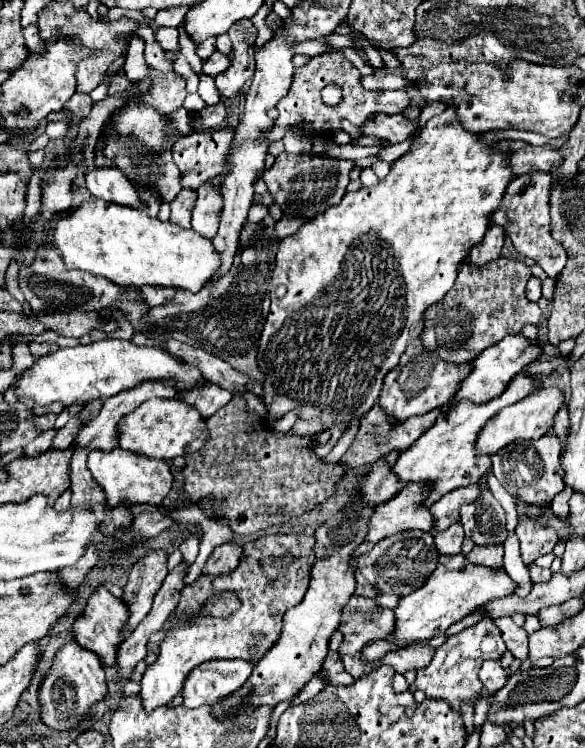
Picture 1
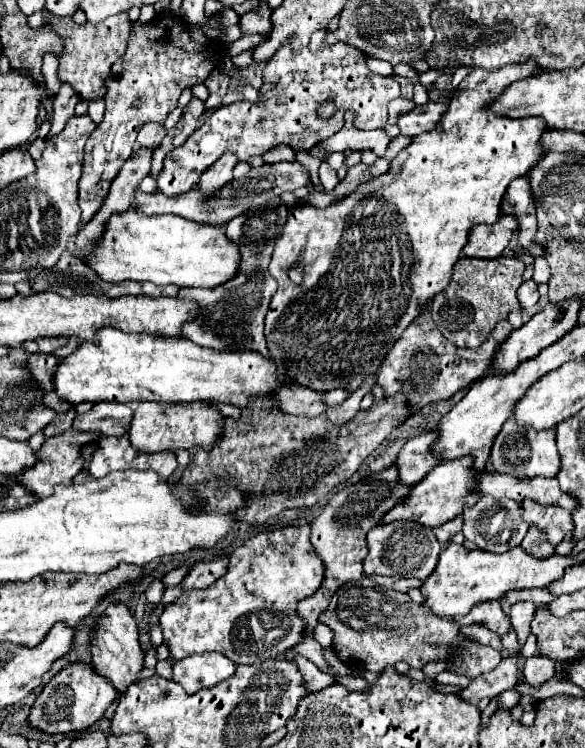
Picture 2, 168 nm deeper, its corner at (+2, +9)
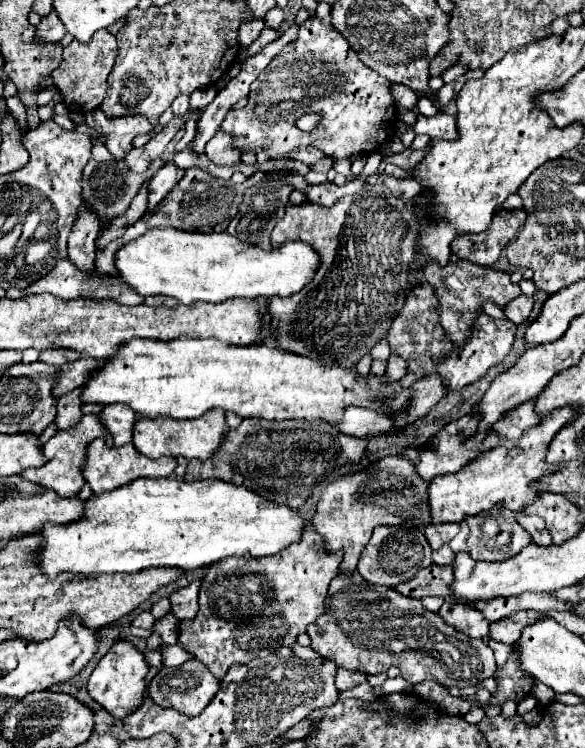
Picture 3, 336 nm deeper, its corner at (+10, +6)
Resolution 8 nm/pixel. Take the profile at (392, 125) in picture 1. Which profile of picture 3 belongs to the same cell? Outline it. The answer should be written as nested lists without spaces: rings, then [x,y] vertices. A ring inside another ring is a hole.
[[[437,112],[435,116],[427,118],[417,114],[415,124],[411,126],[415,134],[427,134],[433,140],[455,140],[457,138],[457,122],[447,112]]]

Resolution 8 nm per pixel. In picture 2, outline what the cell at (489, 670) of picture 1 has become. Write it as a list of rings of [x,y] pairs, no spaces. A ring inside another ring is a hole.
[[[349,583],[341,585],[319,621],[331,627],[331,647],[337,657],[355,671],[381,673],[397,661],[405,661],[413,669],[421,669],[429,661],[445,661],[445,657],[449,657],[447,671],[475,679],[493,671],[501,661],[501,653],[497,649],[477,645],[477,641],[461,637],[461,627],[451,617],[433,617],[433,613],[425,613],[419,603],[413,603],[409,595],[379,585],[377,589],[361,589],[361,585]],[[359,627],[369,627],[367,635],[359,637],[359,631],[365,631]]]

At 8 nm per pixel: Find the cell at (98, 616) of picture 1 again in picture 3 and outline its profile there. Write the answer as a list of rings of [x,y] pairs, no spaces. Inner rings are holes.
[[[117,640],[109,652],[97,662],[95,670],[89,676],[87,682],[87,690],[89,696],[99,702],[113,718],[123,720],[129,712],[133,712],[133,708],[137,708],[137,704],[141,704],[143,694],[145,694],[145,674],[149,672],[149,664],[143,656],[143,652],[139,652],[131,642],[127,640]]]

